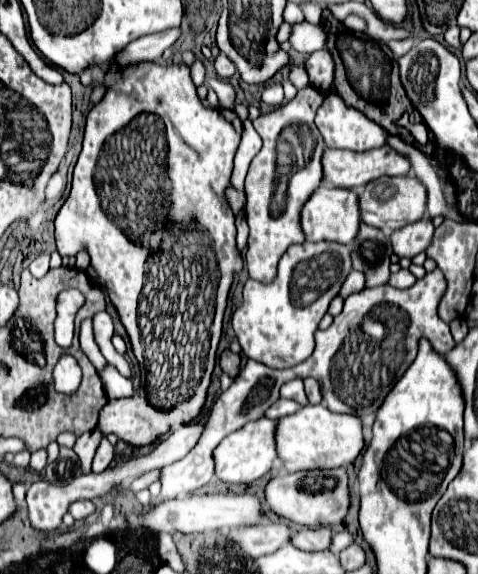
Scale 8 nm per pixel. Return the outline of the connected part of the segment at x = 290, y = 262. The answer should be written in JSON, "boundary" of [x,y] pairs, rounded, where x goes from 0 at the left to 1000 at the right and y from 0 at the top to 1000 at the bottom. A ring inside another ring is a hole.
{"boundary":[[[686,420],[611,427],[586,451],[569,493],[552,497],[519,486],[510,497],[510,524],[485,549],[506,615],[577,643],[644,625],[657,611],[657,577],[732,472],[732,434],[720,427]]]}

